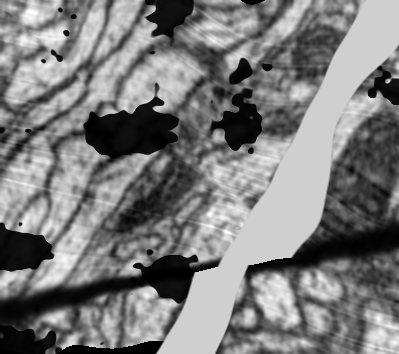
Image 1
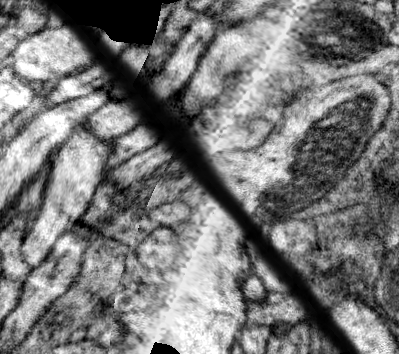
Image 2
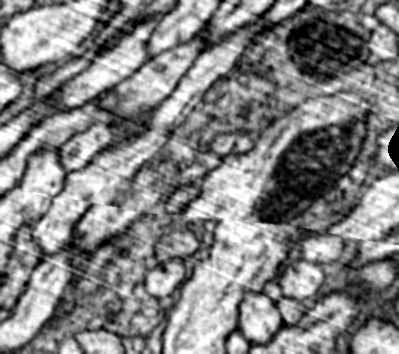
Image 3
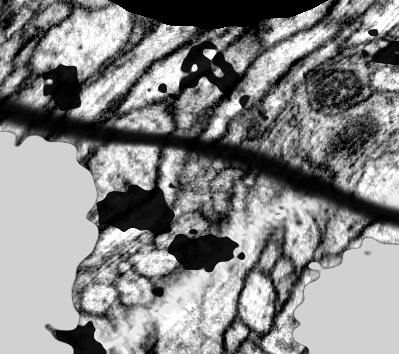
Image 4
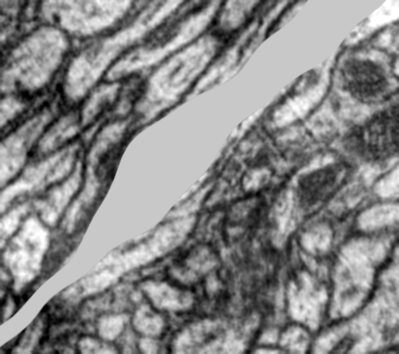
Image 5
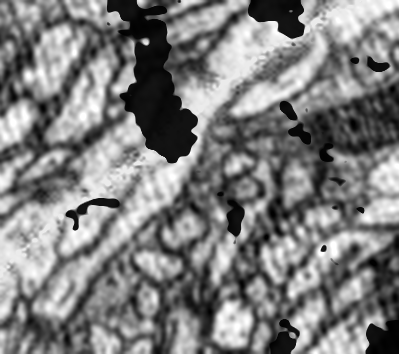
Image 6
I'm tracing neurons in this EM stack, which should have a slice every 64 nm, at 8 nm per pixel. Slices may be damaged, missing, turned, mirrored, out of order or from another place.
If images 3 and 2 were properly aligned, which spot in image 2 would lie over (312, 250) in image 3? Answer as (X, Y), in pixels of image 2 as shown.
(282, 233)

